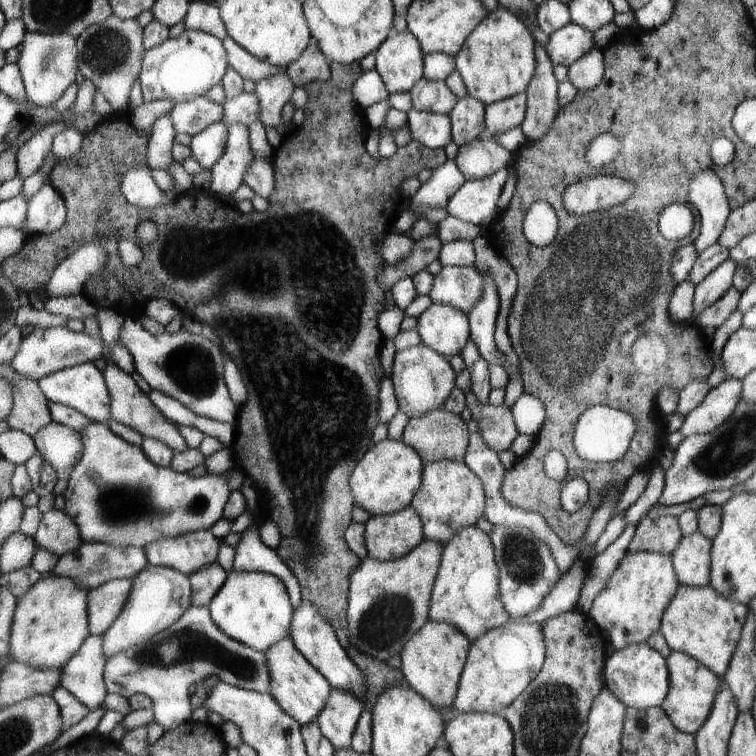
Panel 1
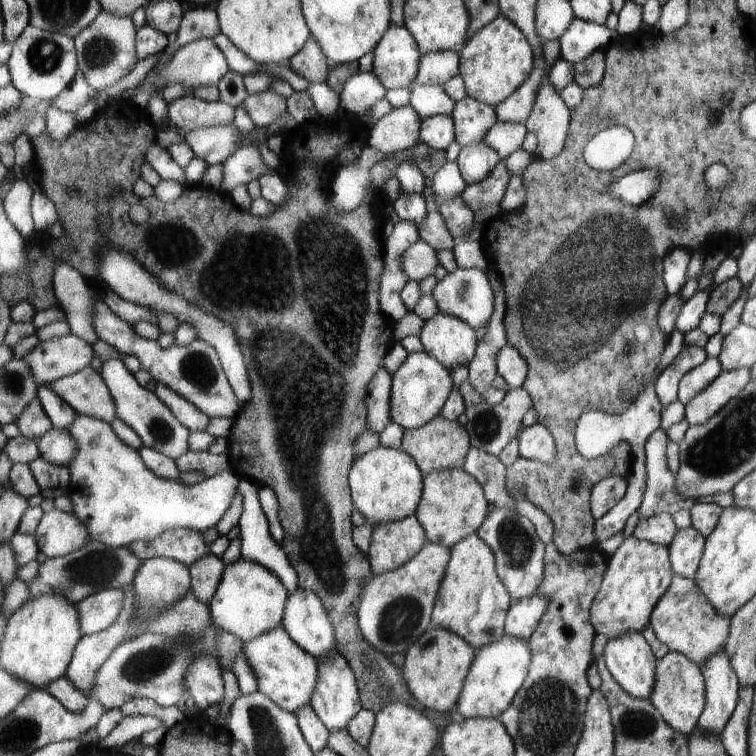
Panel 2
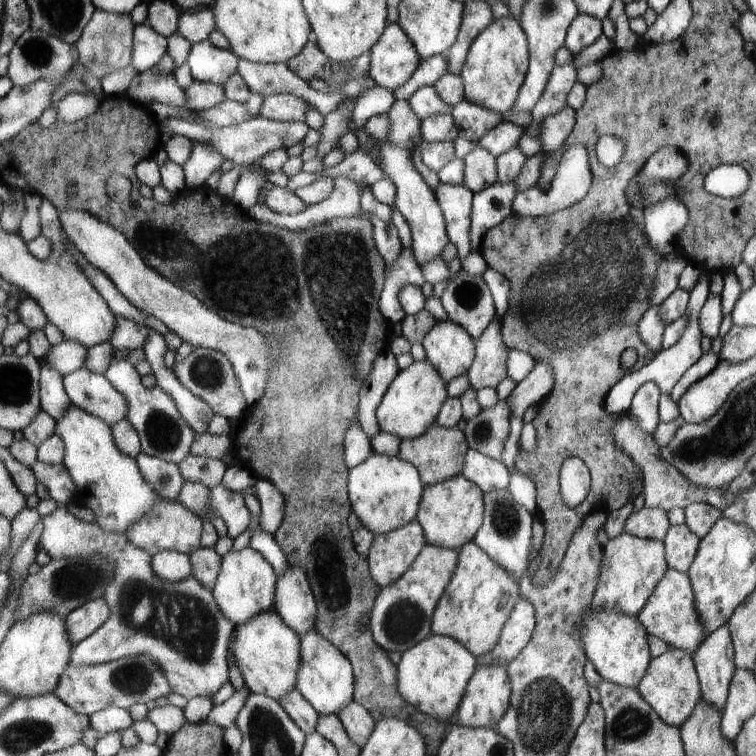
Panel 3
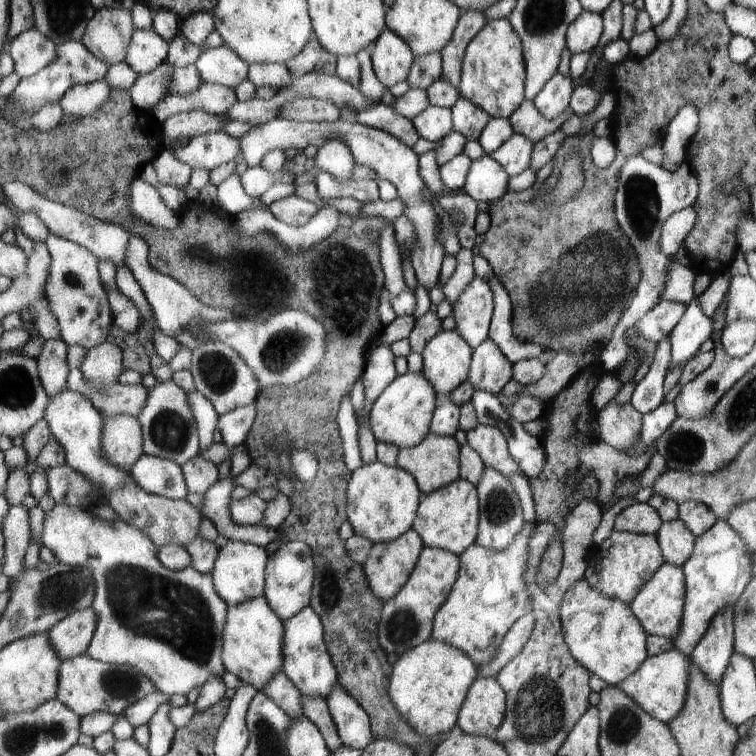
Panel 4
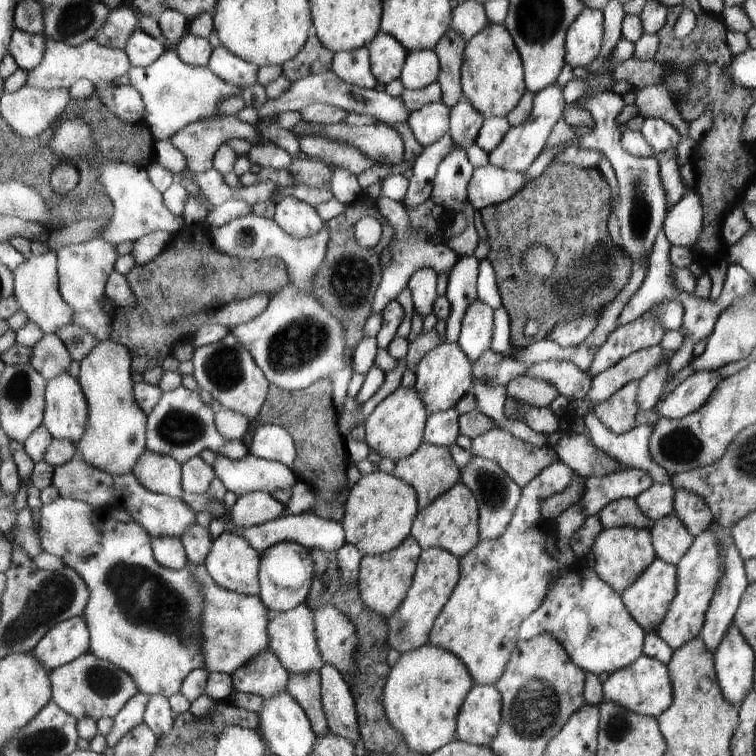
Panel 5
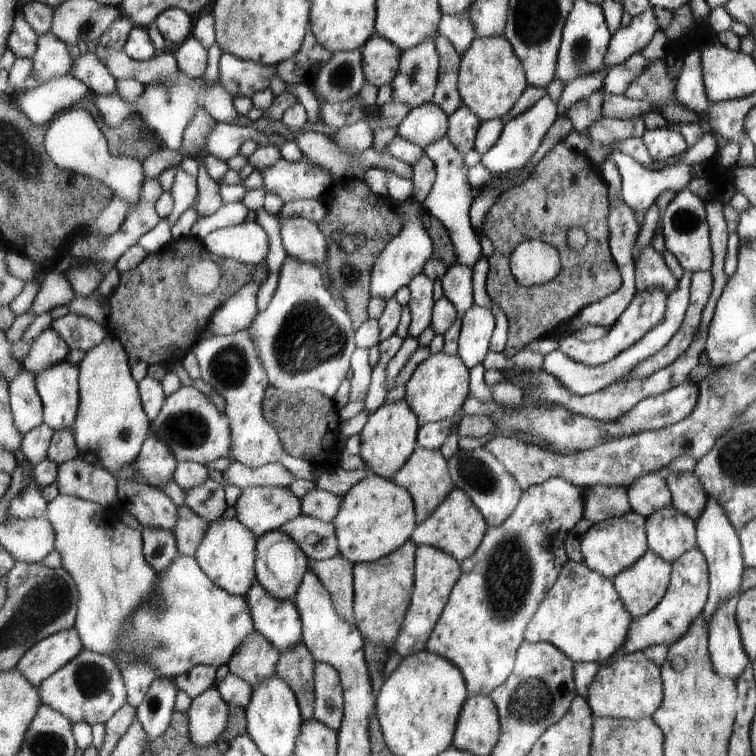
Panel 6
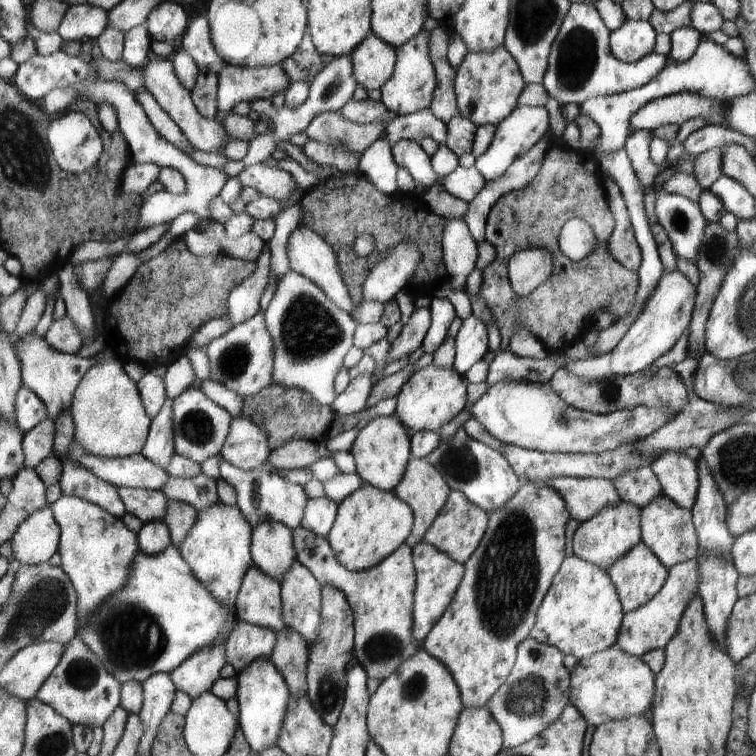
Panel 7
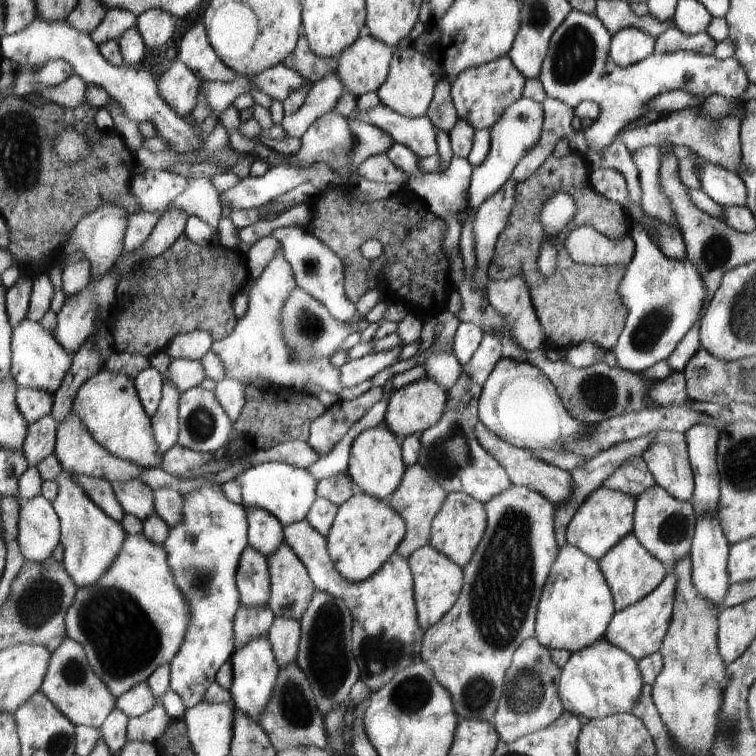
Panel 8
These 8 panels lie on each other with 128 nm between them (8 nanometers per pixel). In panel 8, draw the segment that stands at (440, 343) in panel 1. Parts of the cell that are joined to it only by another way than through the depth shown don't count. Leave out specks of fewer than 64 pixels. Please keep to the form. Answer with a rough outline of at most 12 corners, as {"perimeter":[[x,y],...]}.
{"perimeter":[[423,378],[393,392],[383,424],[401,440],[442,419],[448,391]]}

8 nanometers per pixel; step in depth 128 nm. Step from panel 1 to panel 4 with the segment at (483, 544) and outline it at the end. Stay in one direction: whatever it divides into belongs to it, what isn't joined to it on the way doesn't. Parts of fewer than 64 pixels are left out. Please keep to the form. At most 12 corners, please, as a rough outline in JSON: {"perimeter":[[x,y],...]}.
{"perimeter":[[529,538],[473,544],[437,613],[432,638],[478,668],[533,613]]}

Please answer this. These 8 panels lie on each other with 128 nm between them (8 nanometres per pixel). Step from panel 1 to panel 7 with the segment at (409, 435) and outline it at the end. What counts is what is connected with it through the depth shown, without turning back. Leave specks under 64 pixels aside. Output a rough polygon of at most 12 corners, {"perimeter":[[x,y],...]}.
{"perimeter":[[412,456],[394,492],[413,510],[420,545],[452,490],[429,457]]}

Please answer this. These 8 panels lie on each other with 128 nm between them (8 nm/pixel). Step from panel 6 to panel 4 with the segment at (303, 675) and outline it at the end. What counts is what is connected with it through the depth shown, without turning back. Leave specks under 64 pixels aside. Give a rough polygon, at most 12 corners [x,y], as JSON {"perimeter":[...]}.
{"perimeter":[[303,696],[303,714],[324,734],[331,752],[344,744],[327,699]]}

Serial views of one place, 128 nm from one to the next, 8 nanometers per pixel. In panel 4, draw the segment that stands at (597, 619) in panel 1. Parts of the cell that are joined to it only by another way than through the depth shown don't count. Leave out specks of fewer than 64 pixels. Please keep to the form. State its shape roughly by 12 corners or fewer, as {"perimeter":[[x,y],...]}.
{"perimeter":[[612,530],[584,580],[627,605],[663,562],[654,536]]}

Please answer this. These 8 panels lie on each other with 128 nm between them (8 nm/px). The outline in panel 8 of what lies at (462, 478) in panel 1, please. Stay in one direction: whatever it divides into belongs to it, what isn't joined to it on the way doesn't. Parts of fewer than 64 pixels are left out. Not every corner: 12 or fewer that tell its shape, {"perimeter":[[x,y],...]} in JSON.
{"perimeter":[[450,492],[431,545],[461,568],[488,529],[484,503]]}

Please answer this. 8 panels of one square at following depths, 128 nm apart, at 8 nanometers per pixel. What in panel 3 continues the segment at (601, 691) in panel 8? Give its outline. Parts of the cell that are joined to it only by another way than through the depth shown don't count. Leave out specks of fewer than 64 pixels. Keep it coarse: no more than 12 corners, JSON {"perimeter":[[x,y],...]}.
{"perimeter":[[670,648],[650,659],[635,690],[672,727],[700,698],[691,657]]}

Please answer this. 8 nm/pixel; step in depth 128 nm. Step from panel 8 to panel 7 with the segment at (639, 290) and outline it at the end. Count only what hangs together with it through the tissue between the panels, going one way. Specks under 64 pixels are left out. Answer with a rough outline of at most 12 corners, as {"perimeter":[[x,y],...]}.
{"perimeter":[[663,268],[617,346],[563,368],[585,380],[627,376],[685,332],[696,288]]}

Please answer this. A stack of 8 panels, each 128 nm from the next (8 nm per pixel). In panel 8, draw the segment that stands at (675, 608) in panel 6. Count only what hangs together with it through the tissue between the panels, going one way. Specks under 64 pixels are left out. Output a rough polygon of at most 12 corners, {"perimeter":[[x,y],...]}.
{"perimeter":[[675,578],[616,611],[604,639],[635,662],[658,652]]}

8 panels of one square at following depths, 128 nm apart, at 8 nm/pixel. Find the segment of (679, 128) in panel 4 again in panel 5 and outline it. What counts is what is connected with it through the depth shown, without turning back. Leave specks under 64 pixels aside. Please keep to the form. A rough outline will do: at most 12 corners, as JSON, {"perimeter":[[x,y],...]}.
{"perimeter":[[675,148],[653,156],[669,212],[687,189],[681,184]]}

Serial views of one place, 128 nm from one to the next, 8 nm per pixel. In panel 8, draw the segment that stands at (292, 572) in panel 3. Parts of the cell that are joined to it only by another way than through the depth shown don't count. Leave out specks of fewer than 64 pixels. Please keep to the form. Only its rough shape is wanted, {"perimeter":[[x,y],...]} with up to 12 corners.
{"perimeter":[[244,507],[249,545],[271,558],[287,544],[283,524],[267,510]]}

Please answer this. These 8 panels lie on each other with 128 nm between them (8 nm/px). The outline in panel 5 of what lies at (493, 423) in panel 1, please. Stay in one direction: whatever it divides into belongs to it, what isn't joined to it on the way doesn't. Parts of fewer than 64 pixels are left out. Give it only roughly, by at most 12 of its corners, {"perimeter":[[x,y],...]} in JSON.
{"perimeter":[[499,428],[471,441],[474,456],[497,462],[522,489],[558,461]]}

